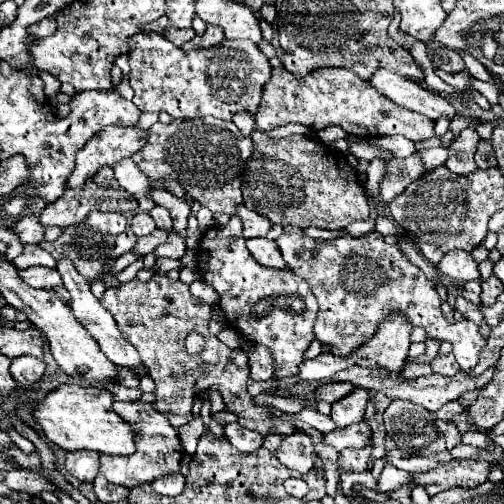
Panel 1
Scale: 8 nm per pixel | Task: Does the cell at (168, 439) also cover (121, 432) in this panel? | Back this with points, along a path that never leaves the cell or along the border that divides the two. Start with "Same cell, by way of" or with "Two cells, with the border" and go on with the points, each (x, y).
Two cells, with the border (99, 453), (127, 456), (136, 451), (135, 431), (132, 430), (132, 427), (123, 418), (116, 414), (116, 411), (113, 409), (113, 401)

